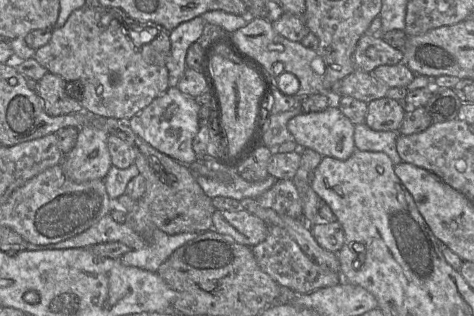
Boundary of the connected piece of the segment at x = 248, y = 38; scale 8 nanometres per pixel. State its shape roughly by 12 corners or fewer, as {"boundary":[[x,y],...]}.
{"boundary":[[267,18],[226,33],[258,60],[272,88],[291,73],[297,100],[323,92],[317,51],[278,34]]}

